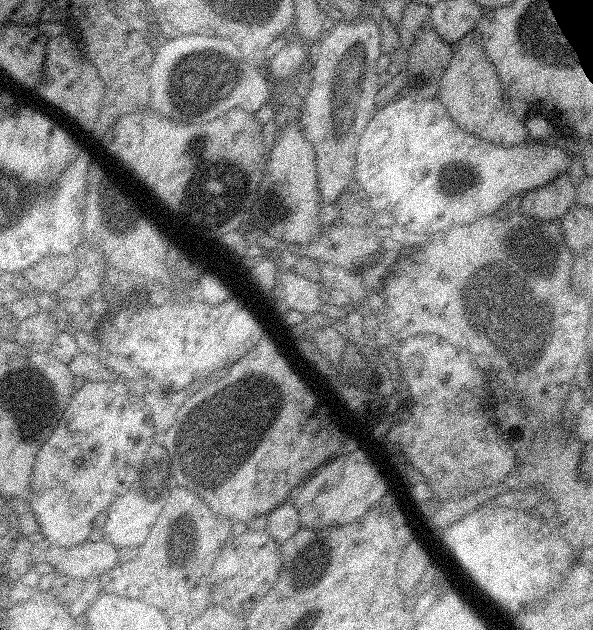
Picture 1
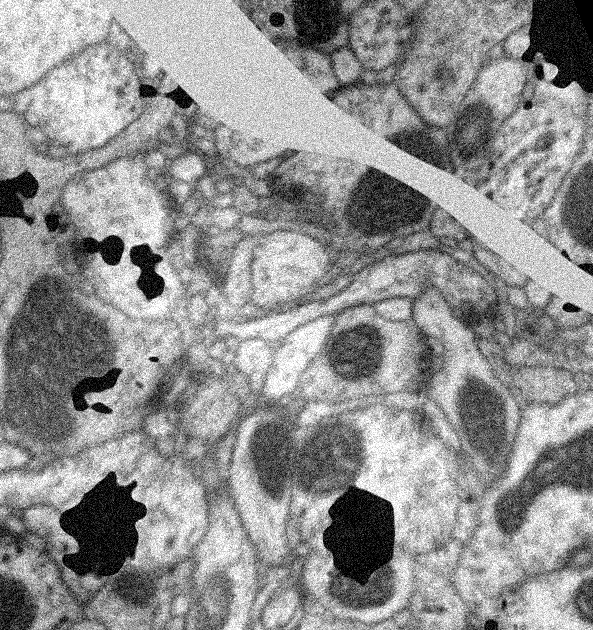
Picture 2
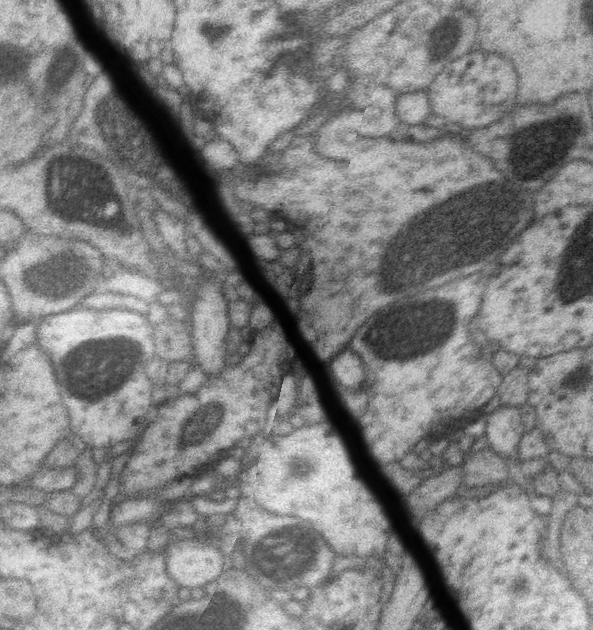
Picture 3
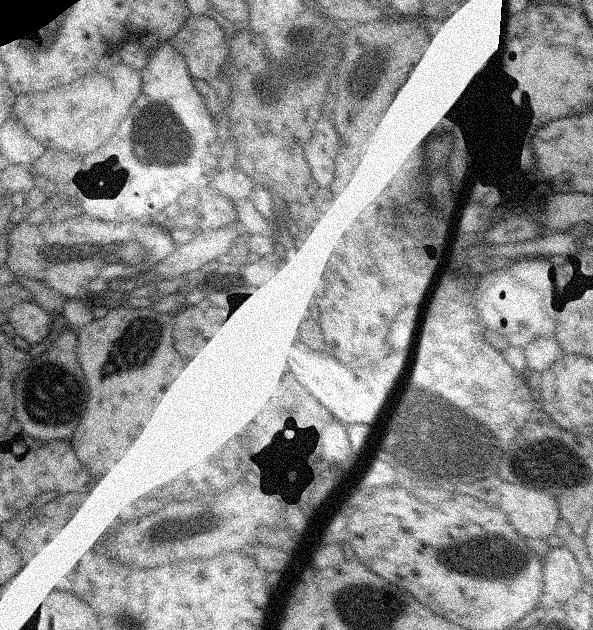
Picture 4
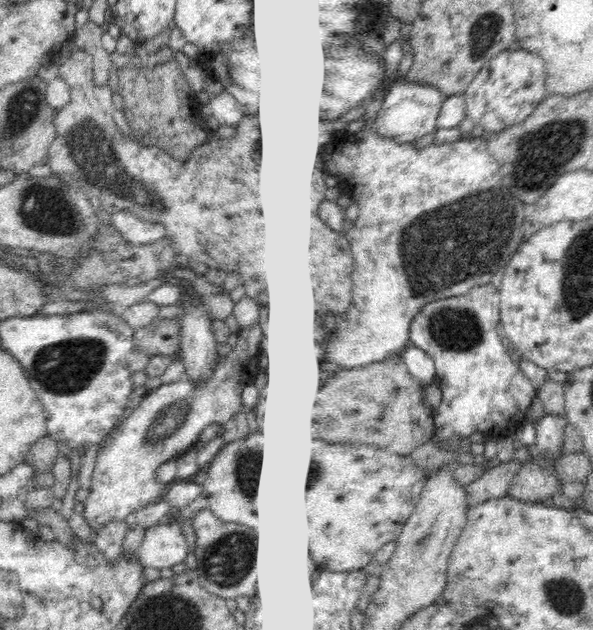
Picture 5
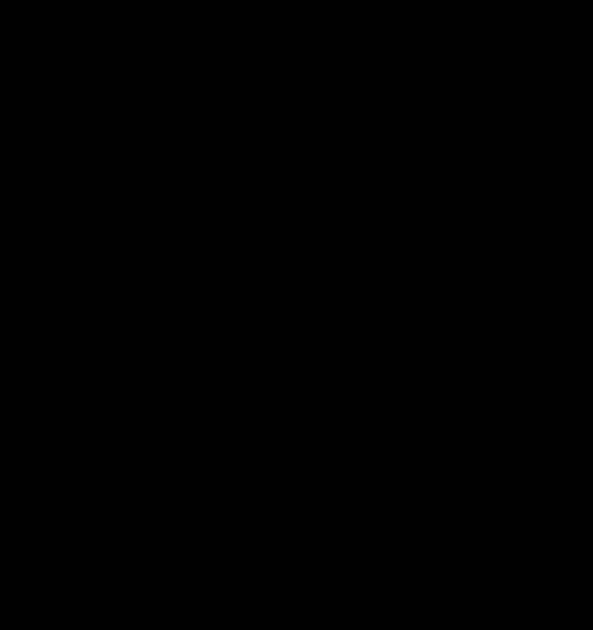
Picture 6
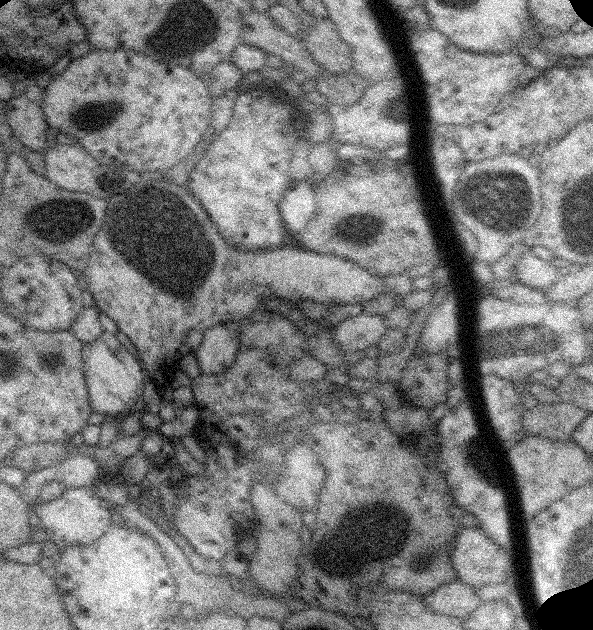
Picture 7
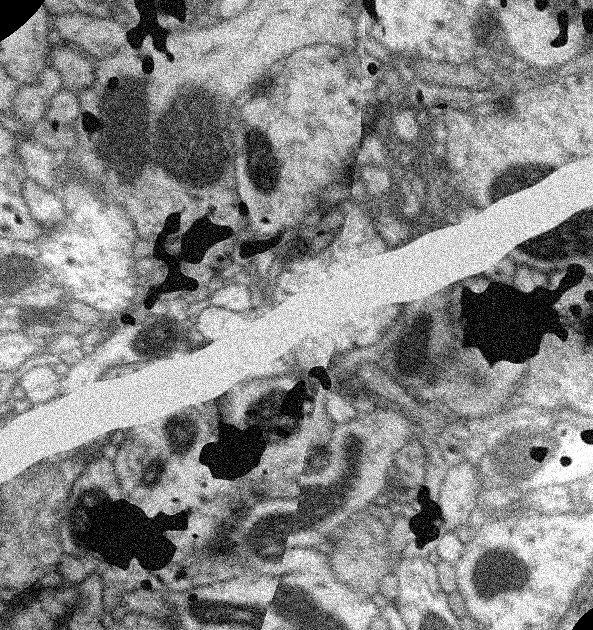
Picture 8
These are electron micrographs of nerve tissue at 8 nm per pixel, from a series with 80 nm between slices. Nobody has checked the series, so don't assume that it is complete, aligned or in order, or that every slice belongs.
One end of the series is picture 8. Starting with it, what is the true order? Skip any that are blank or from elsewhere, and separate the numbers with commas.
8, 2, 1, 7, 4, 5, 3

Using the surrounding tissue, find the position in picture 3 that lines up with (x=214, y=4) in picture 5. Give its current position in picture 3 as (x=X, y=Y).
(x=219, y=47)

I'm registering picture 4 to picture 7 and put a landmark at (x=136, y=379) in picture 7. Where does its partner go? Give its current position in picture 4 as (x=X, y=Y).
(x=478, y=297)

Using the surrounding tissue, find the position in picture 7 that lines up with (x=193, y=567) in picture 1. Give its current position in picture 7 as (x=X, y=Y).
(x=42, y=235)

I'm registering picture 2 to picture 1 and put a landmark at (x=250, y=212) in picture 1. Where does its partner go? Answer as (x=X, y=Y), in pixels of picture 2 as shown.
(x=292, y=440)

